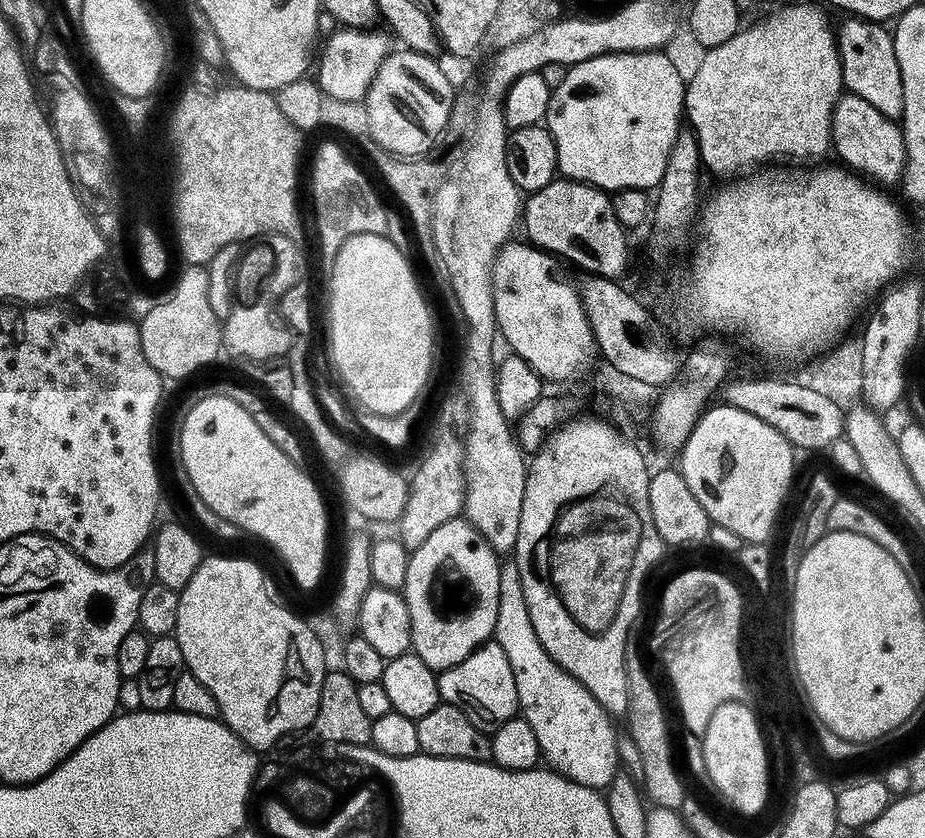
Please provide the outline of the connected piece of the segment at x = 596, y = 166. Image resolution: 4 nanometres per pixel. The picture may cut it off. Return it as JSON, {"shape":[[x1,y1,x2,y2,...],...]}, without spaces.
{"shape":[[657,50,654,52,615,52,613,56,599,56,590,58,586,62,578,62,567,69,568,72,560,80,560,85,552,88,552,97,548,103,548,115,546,127,548,133,554,138,556,147,556,166,559,175,565,180,577,180,578,183,589,184,600,188,602,191,613,194,624,191,627,188,639,188,652,190,660,183,663,172,666,170,667,159,670,158,671,147,674,146,676,135,682,129,682,117,684,110,684,90,686,87,685,77,680,77,676,64,667,56,667,51]]}

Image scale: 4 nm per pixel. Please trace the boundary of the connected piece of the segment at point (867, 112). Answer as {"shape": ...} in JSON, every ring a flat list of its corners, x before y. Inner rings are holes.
{"shape":[[849,92,843,93,832,115,831,132,833,151,837,152,839,161,845,167,882,186,894,186,901,181,905,166,901,125,886,118,866,99]]}

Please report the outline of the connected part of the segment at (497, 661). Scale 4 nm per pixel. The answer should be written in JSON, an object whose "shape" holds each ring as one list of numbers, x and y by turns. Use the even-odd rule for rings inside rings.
{"shape":[[489,642,475,648,469,656,462,658,458,666,443,669,437,675,438,694,441,701,457,707,474,725,487,734,492,734,508,719,518,716,520,703,518,689,514,687,514,673,502,646]]}

